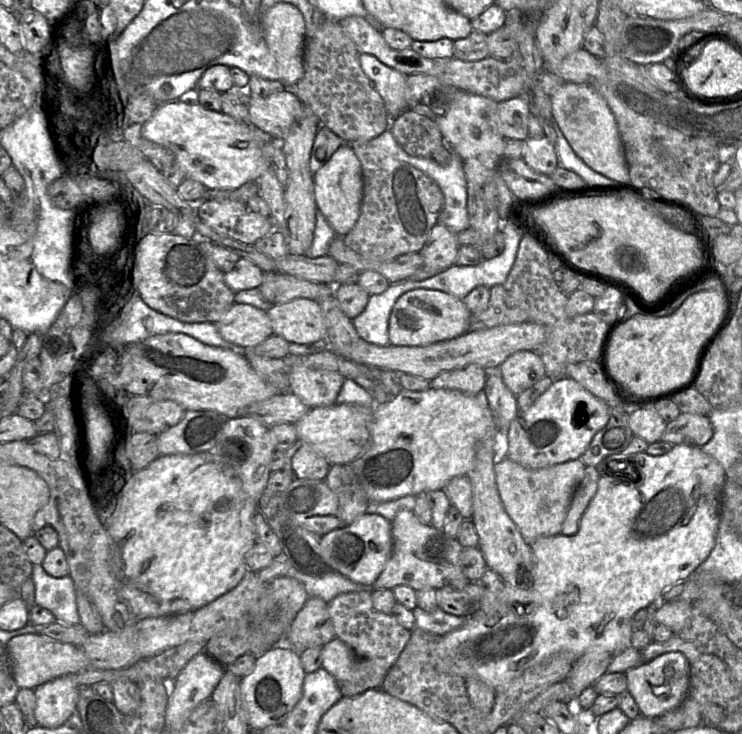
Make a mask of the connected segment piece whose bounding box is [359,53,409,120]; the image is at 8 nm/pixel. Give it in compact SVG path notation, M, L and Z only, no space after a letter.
M361 53L359 62L362 70L381 96L391 120L409 109L405 96L406 75L386 66L371 54Z

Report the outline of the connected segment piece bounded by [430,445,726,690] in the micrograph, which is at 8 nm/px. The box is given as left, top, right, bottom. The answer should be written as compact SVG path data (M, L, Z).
M674 445L666 454L652 456L646 452L628 455L627 460L620 461L615 471L609 471L600 475L597 491L583 513L578 531L571 536L561 535L539 537L531 542L532 564L523 571L522 583L516 586L504 583L499 597L492 603L489 611L479 610L465 617L465 623L458 629L445 635L440 635L431 644L430 655L433 667L442 673L460 676L464 679L475 677L495 690L508 684L520 676L526 669L545 662L551 656L558 653L569 654L578 659L589 649L602 649L614 655L632 647L631 636L633 633L632 617L641 608L646 608L661 599L664 589L678 582L685 582L694 571L709 556L714 547L720 524L720 500L726 480L726 471L722 465L712 456L705 453L701 447L688 445Z

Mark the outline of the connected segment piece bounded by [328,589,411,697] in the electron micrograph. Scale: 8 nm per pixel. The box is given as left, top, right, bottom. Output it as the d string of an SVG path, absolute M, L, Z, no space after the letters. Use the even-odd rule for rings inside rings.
M371 589L343 593L328 602L328 611L333 621L335 635L351 648L355 656L350 678L339 683L339 689L345 697L380 688L386 674L396 663L411 637L411 631L404 628L392 615L380 612L374 607L371 593Z

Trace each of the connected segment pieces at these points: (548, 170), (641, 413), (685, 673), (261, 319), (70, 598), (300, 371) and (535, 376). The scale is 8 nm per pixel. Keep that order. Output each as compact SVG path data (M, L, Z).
M545 136L538 139L528 137L522 159L532 170L546 176L550 176L558 167L556 152Z
M653 406L640 407L629 413L628 423L633 435L644 439L648 444L661 441L668 424Z
M666 652L638 667L626 671L628 691L639 706L640 713L655 718L679 707L689 691L689 662L681 652Z
M234 302L214 324L226 341L245 348L253 348L274 334L267 312L249 304Z
M33 564L31 579L35 585L36 605L50 610L56 622L80 624L76 587L69 575L56 578L49 575L41 564Z
M293 366L290 391L310 409L335 403L345 378L338 372Z
M517 351L500 365L504 383L518 396L546 376L545 365L536 351Z

